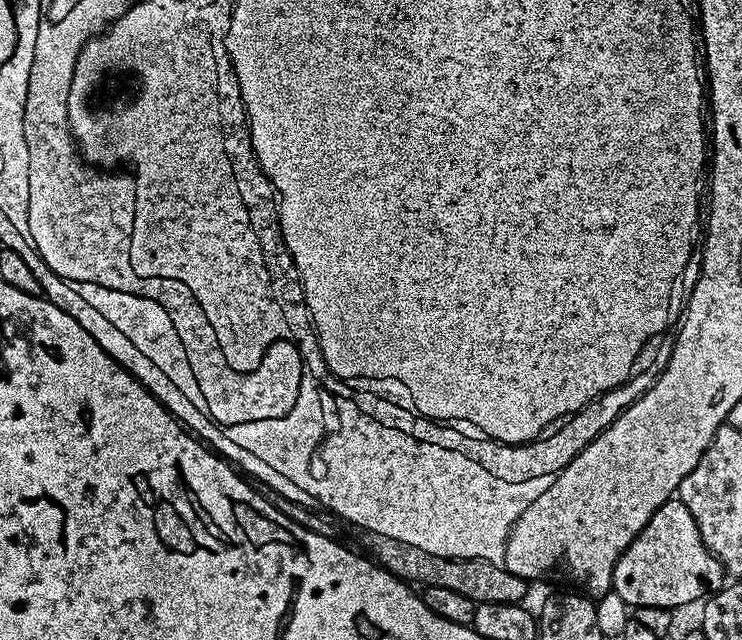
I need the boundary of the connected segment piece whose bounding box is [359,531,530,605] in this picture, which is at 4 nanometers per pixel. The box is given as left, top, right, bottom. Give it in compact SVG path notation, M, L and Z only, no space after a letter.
M361 531L359 547L370 554L381 568L413 586L441 587L454 590L478 604L520 604L523 596L530 588L529 581L518 574L510 574L510 570L494 566L494 562L485 560L455 560L454 558L438 558L438 554L430 554L419 546L410 546L406 542L398 542L398 538L386 538L382 534Z

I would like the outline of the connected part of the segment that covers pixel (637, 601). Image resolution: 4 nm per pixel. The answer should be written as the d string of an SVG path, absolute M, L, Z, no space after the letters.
M679 498L658 506L638 538L626 546L612 571L612 592L624 604L638 607L664 607L678 610L683 604L703 601L709 594L725 587L726 573L698 534L694 514Z

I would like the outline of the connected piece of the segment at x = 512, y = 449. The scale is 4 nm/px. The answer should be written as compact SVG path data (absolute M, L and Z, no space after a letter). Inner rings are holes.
M585 410L575 413L567 422L561 423L555 431L548 434L548 444L539 444L536 439L536 448L528 448L525 444L500 444L496 440L484 438L484 465L482 467L487 473L505 482L526 482L539 478L551 481L553 476L557 476L563 470L560 467L560 460L574 462L574 458L582 454L582 450L586 450L590 442L594 442L598 423L596 424L596 416L592 410ZM544 460L548 460L548 464L544 464Z

